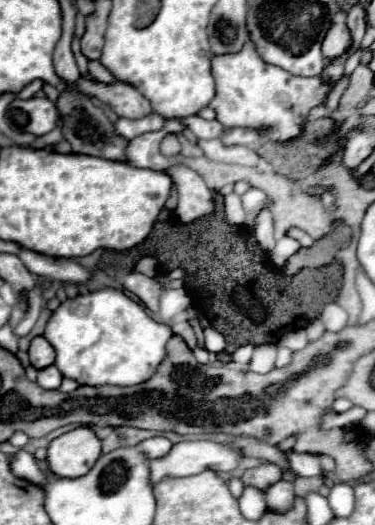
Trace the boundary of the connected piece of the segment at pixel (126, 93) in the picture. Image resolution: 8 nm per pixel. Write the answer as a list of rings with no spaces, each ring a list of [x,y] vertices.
[[[79,79],[77,89],[111,105],[119,117],[139,119],[151,113],[151,103],[147,103],[147,99],[143,99],[143,95],[139,95],[139,91],[135,91],[127,83],[105,85],[105,83],[93,83],[87,79]]]

